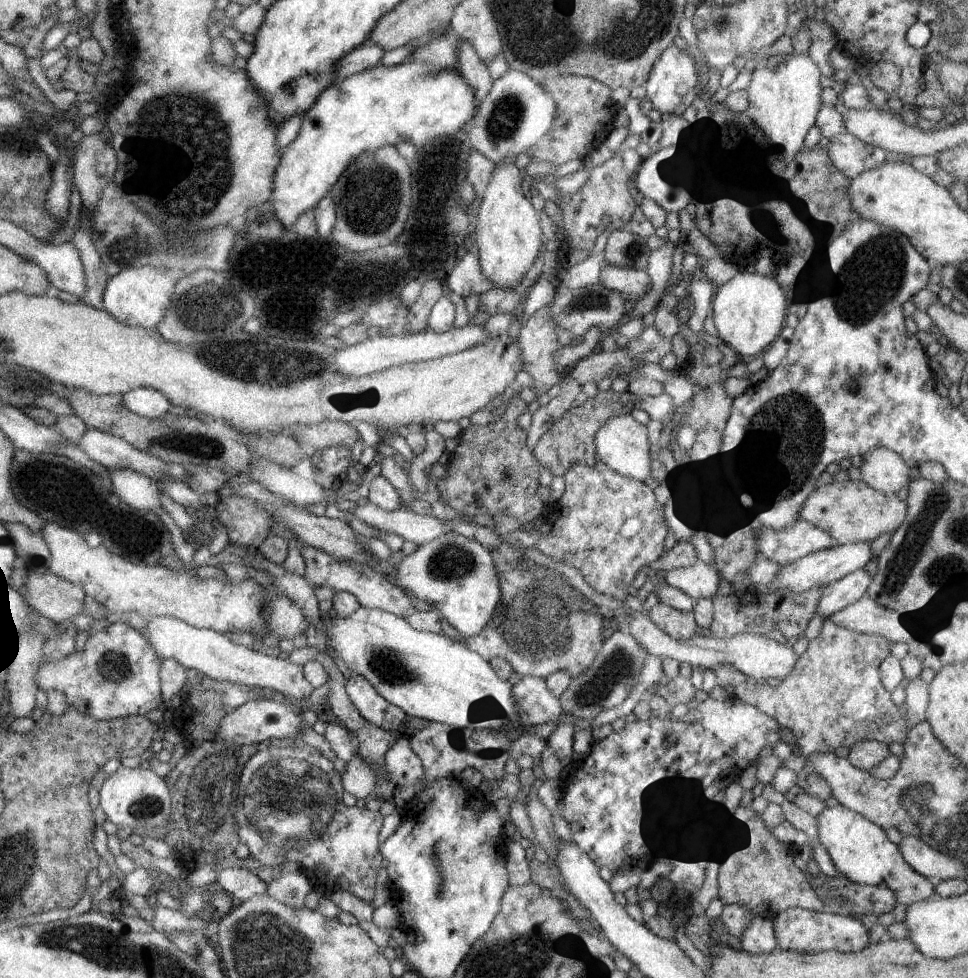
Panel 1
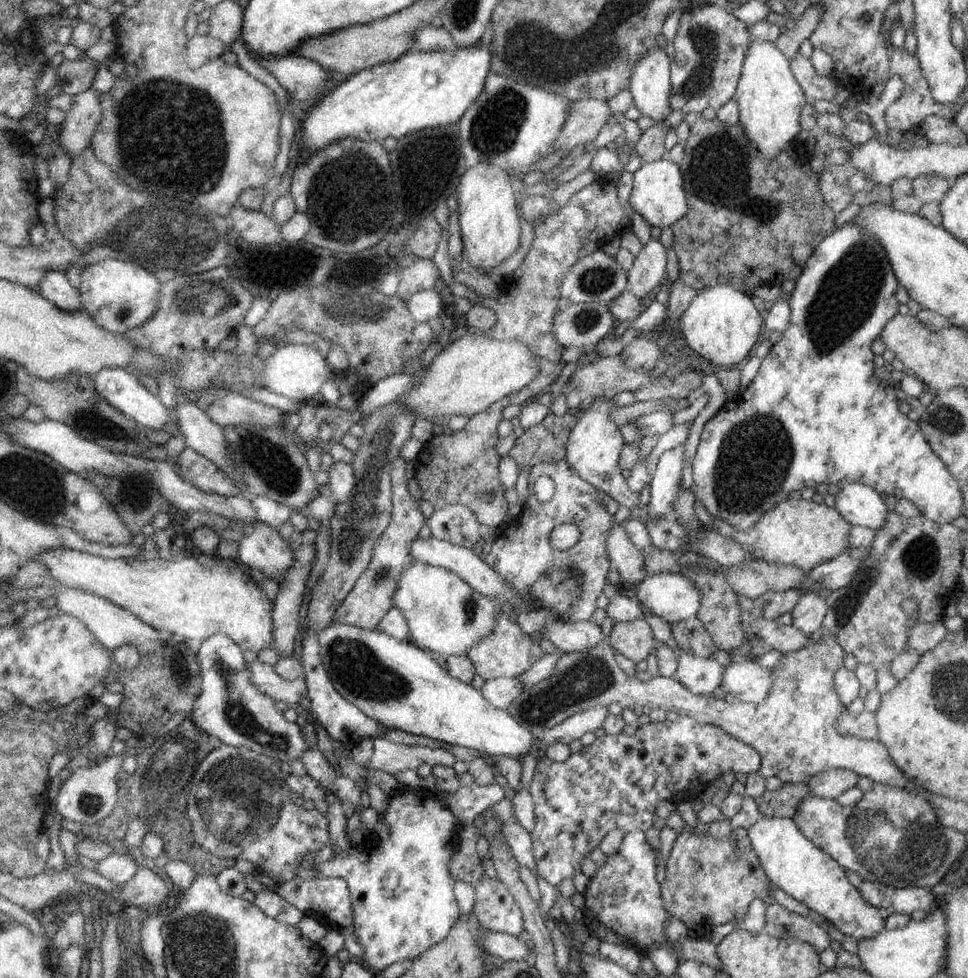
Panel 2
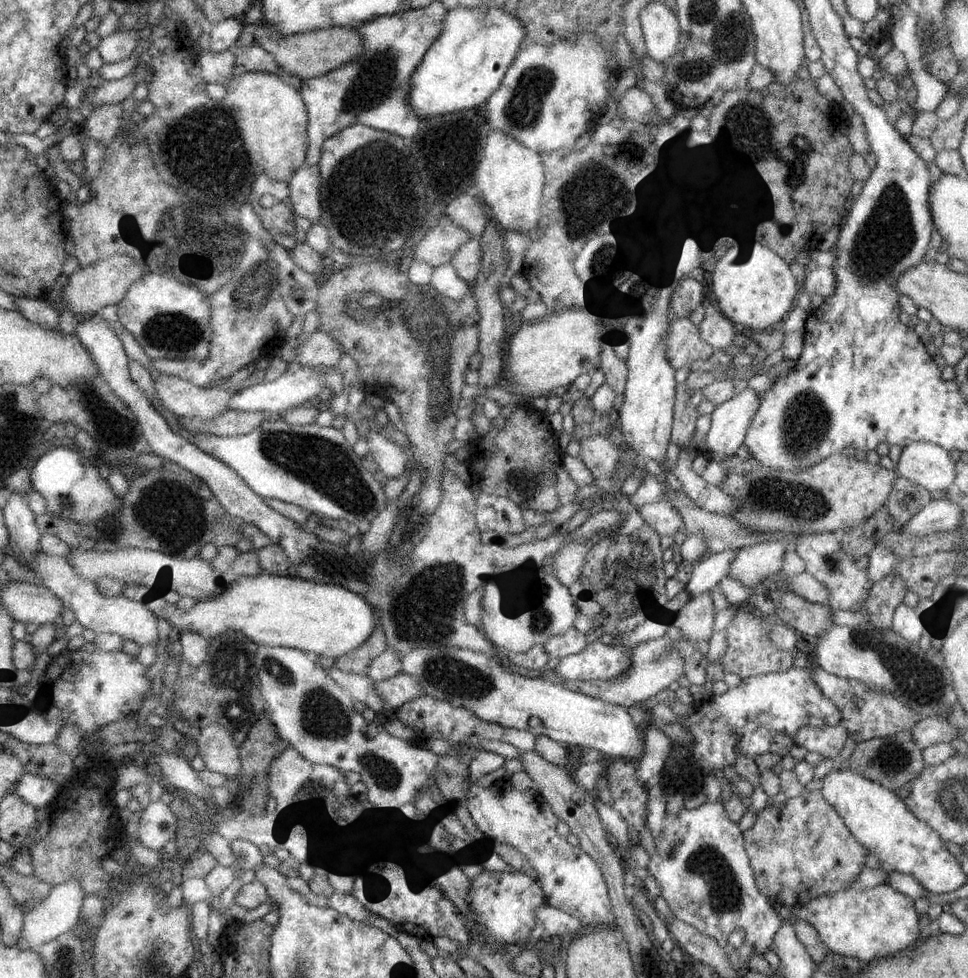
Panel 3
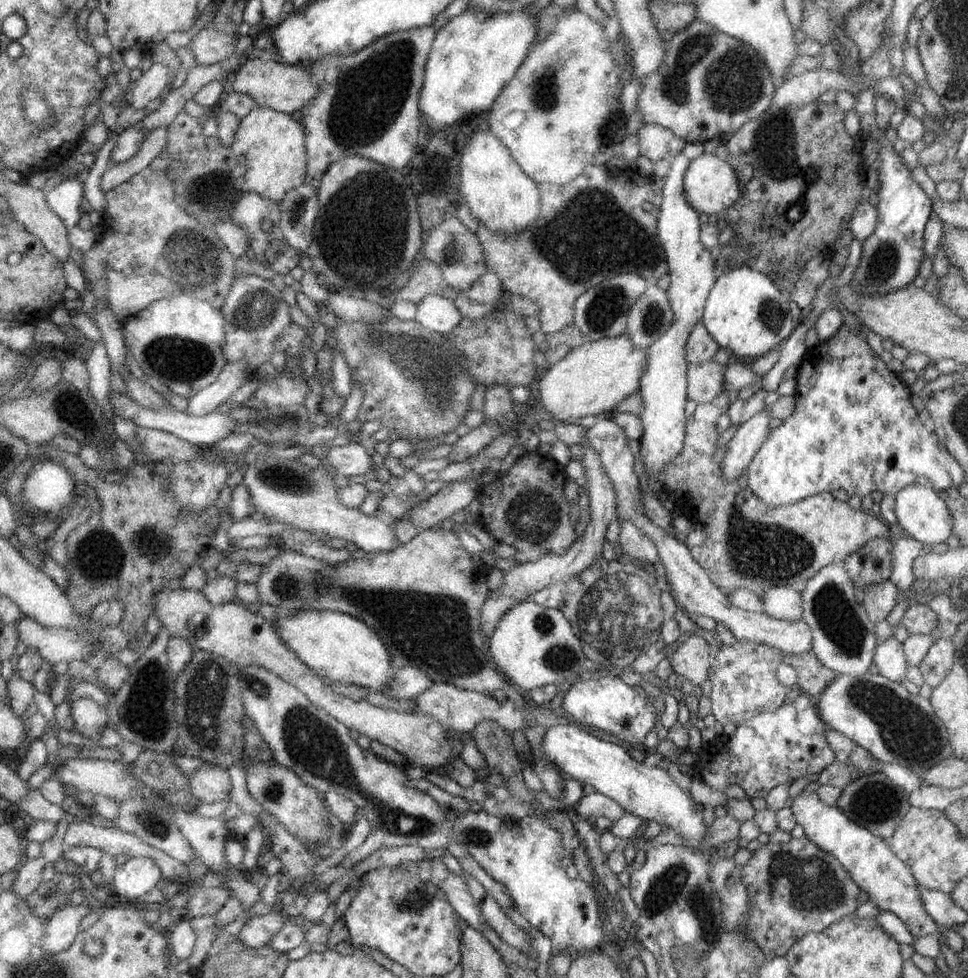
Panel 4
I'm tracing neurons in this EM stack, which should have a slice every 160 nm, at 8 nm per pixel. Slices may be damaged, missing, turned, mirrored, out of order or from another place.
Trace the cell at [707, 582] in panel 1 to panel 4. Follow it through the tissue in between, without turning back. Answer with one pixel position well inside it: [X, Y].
[785, 603]

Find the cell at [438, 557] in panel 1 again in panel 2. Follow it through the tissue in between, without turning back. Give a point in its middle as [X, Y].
[445, 615]

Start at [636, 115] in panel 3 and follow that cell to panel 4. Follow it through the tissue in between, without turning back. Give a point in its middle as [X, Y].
[656, 141]

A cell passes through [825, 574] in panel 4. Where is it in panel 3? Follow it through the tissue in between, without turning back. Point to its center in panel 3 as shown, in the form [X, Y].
[824, 554]

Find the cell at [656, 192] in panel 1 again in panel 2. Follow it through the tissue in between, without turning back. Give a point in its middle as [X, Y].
[658, 193]

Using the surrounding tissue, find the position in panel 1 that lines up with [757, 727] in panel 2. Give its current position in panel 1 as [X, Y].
[806, 702]

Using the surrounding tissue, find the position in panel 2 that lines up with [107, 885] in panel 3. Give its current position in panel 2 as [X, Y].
[27, 858]

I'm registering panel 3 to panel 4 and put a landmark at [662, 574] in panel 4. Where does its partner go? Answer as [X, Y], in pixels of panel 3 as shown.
[667, 530]

